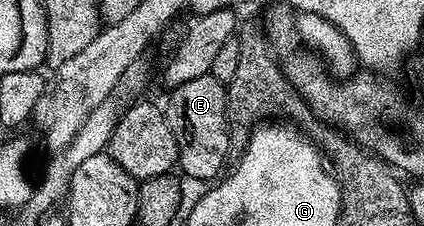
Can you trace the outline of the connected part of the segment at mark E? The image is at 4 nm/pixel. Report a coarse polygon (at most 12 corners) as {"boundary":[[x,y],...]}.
{"boundary":[[206,75],[164,111],[184,176],[209,183],[231,153],[226,86]]}

